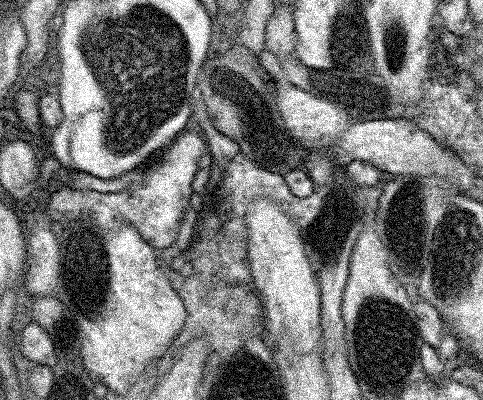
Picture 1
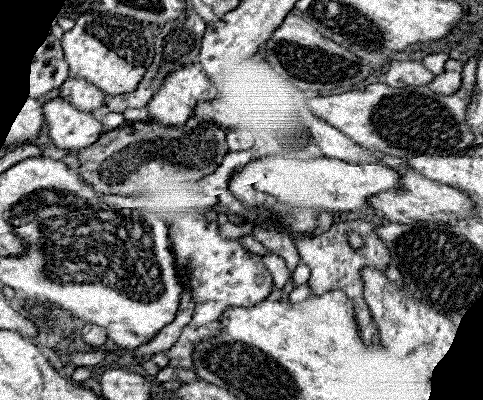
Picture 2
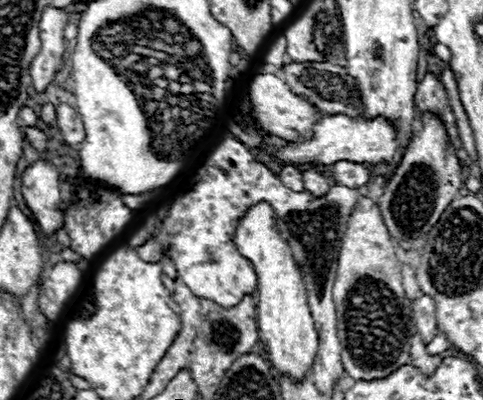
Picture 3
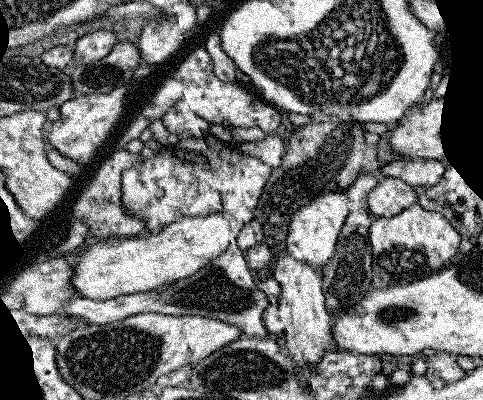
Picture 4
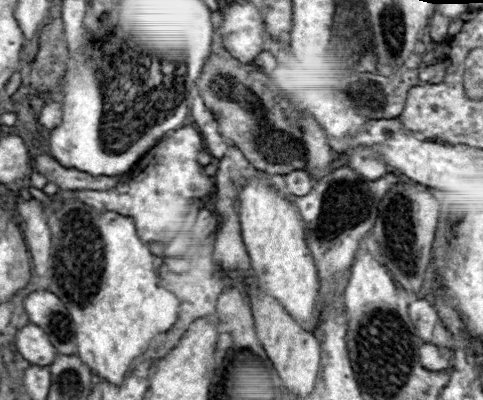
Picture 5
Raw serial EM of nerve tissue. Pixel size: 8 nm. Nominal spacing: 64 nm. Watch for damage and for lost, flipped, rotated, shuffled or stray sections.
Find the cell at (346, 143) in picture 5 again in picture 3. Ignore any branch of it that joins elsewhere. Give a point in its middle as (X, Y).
(278, 111)

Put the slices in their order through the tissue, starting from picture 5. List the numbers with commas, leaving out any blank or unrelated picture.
5, 2, 1, 4, 3

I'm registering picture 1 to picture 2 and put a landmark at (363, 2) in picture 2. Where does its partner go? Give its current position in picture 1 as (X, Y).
(478, 252)

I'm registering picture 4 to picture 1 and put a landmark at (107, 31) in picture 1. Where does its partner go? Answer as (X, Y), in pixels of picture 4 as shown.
(369, 18)

